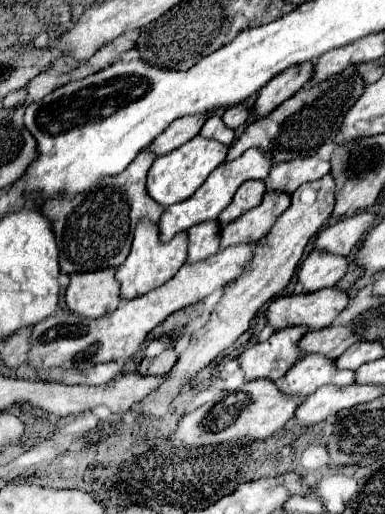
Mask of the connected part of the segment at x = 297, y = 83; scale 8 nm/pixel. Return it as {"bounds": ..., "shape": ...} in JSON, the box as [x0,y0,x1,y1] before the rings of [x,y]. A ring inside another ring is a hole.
{"bounds":[254,63,312,119],"shape":[[[306,63],[306,65],[296,65],[296,69],[286,69],[286,73],[280,73],[278,77],[274,77],[258,93],[258,99],[254,103],[256,119],[266,117],[278,105],[282,105],[286,99],[290,99],[298,89],[302,89],[306,85],[310,75],[312,75],[312,63]]]}

